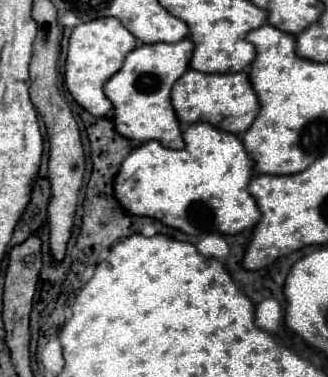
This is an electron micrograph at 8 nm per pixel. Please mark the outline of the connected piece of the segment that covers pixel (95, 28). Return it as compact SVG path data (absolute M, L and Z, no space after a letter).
M114 17L94 19L78 25L70 35L68 59L66 59L66 87L80 107L94 117L106 117L112 113L112 103L104 95L104 83L122 67L124 57L136 47L136 37Z

